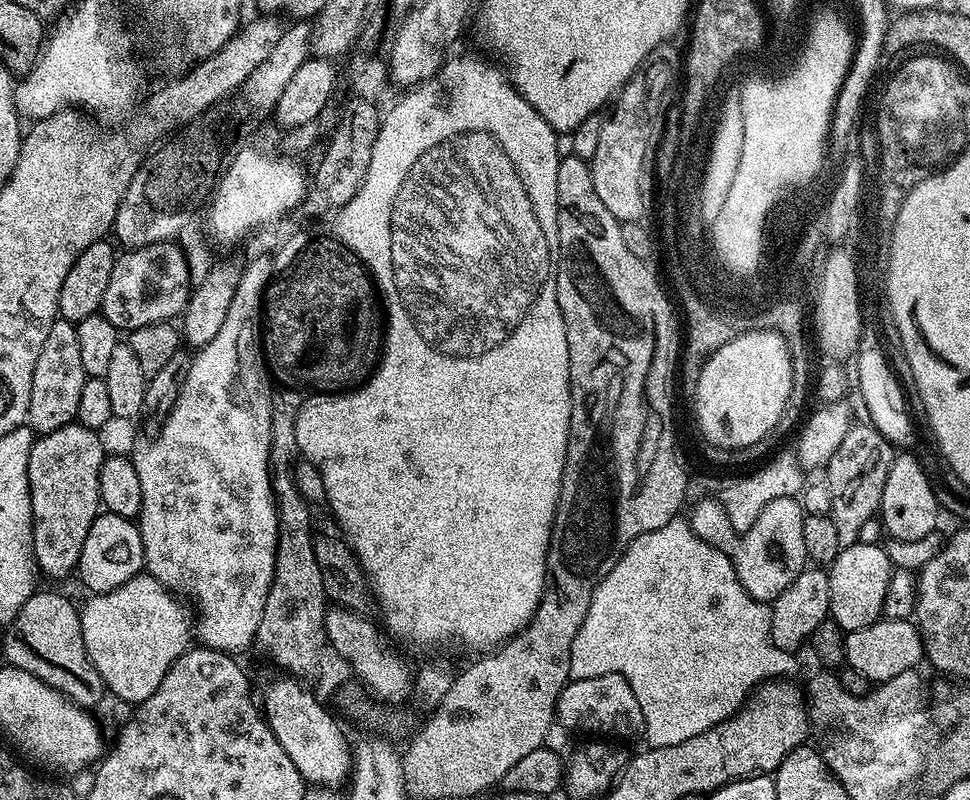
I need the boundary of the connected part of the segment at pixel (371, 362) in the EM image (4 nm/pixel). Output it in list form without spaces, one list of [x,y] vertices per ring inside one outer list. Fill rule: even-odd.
[[[329,238],[306,245],[296,265],[285,276],[279,276],[264,289],[262,309],[262,355],[271,379],[281,380],[285,389],[309,388],[312,394],[343,394],[361,387],[380,363],[386,335],[372,273],[345,244]]]

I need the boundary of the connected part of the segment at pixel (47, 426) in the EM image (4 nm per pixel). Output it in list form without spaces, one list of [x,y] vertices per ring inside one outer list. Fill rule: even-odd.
[[[58,318],[50,326],[50,334],[46,334],[46,342],[42,342],[42,354],[38,354],[38,362],[34,362],[27,427],[31,428],[33,433],[45,436],[73,423],[78,414],[78,401],[82,398],[84,383],[86,377],[82,354],[78,351],[76,325]]]

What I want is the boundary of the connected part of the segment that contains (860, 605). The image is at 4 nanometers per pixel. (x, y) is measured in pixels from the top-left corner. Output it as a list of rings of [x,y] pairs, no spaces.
[[[855,543],[841,547],[834,562],[826,568],[830,582],[828,614],[831,623],[834,622],[841,628],[841,633],[862,630],[883,617],[886,586],[890,586],[892,570],[888,549],[879,543],[872,545]]]

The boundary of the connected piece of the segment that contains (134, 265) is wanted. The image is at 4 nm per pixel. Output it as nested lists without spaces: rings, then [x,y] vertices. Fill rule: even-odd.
[[[163,240],[145,248],[124,250],[117,255],[114,274],[110,274],[102,314],[117,330],[172,322],[188,305],[193,287],[187,258],[179,243]]]

